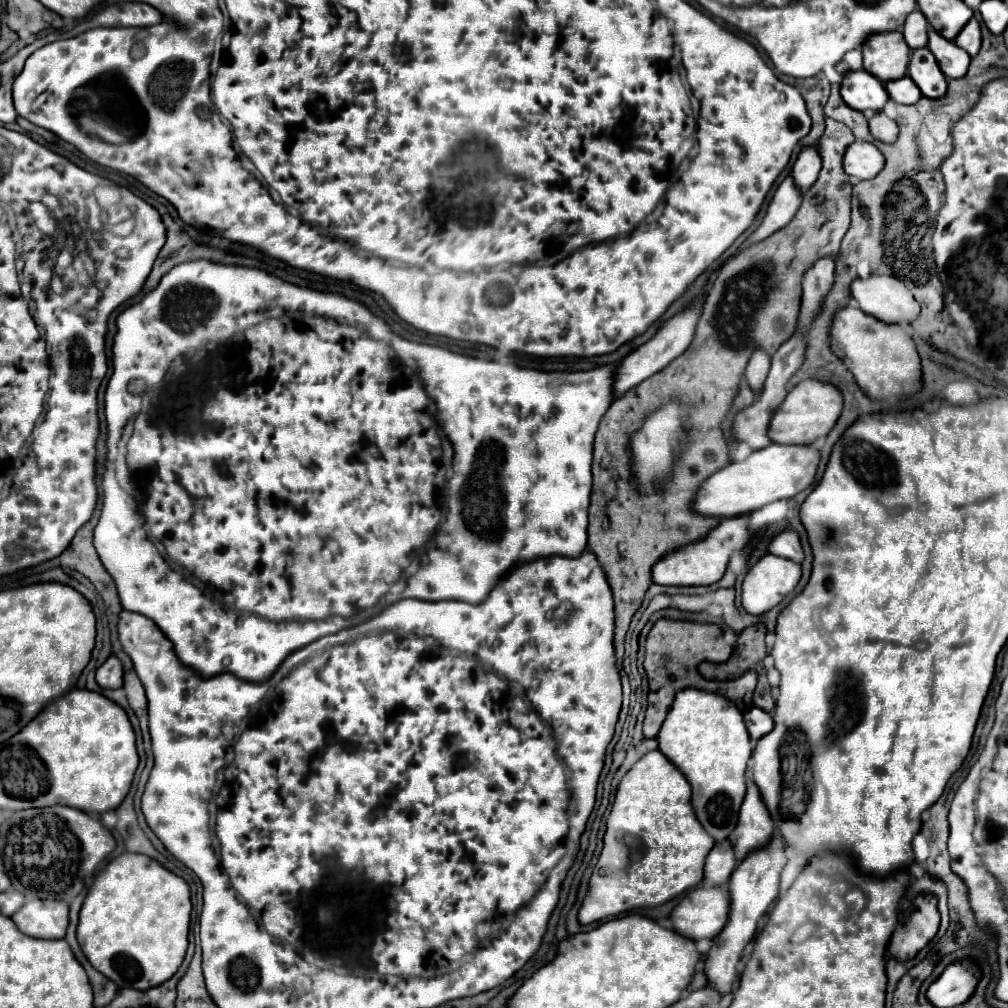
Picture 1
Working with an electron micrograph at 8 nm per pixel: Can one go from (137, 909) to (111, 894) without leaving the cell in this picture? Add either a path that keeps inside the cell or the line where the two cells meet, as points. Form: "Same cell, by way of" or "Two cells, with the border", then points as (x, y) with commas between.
Same cell, by way of (122, 900)

